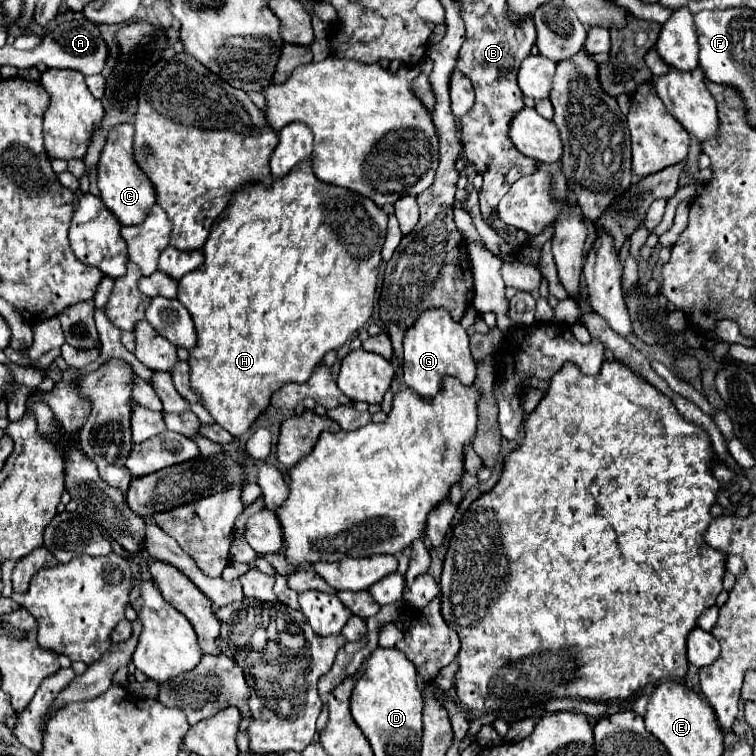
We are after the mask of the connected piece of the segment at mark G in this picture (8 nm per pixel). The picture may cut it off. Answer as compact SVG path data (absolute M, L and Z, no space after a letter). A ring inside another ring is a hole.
M429 309L425 311L417 323L405 333L403 339L403 375L409 389L419 393L421 397L431 399L441 391L441 379L445 375L457 377L463 385L473 385L475 379L475 359L469 351L469 335L467 331L455 323L445 309Z

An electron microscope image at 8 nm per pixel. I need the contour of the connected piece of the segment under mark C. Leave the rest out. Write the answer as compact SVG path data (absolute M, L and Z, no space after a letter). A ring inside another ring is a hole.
M121 123L117 127L111 127L97 165L97 185L105 207L113 211L113 215L119 219L121 225L141 223L147 211L155 205L155 189L147 179L147 175L139 171L133 159L133 125L131 123Z

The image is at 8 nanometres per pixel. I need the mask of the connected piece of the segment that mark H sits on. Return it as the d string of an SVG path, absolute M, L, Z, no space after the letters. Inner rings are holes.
M311 159L305 163L299 163L289 175L285 175L285 179L275 179L271 189L257 183L257 185L247 185L245 191L237 191L231 197L229 205L215 219L211 227L211 235L203 247L203 253L205 253L203 265L179 279L177 299L191 313L193 325L197 331L197 345L193 347L193 351L189 351L191 391L197 393L197 397L201 399L203 407L211 413L211 417L233 437L247 433L247 429L255 423L255 419L271 405L271 397L277 389L281 389L285 383L305 383L313 375L313 369L321 363L321 359L329 351L341 349L345 341L369 321L373 313L373 303L375 303L375 287L377 287L385 231L387 231L387 215L371 199L359 193L353 193L349 189L319 181L313 175Z

